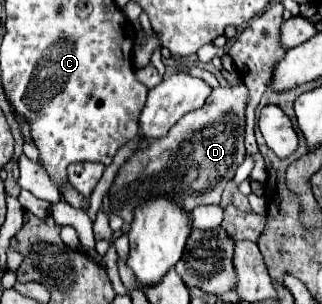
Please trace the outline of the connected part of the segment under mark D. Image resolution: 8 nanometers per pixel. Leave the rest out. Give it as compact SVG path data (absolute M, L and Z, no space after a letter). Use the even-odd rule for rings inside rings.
M217 87L201 109L181 117L165 137L137 149L117 171L109 189L109 211L119 215L125 225L133 219L133 209L151 193L171 193L187 209L197 205L219 205L225 185L233 179L235 169L245 155L245 101L247 87Z

